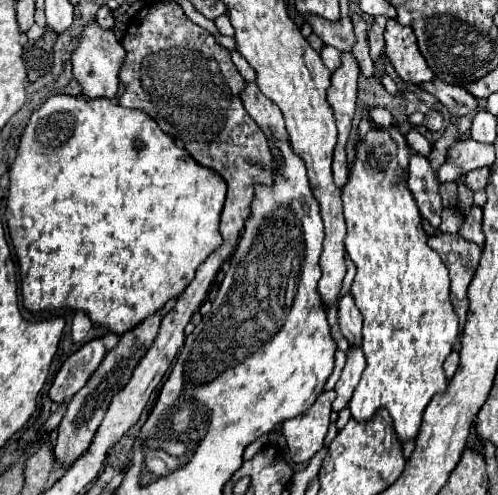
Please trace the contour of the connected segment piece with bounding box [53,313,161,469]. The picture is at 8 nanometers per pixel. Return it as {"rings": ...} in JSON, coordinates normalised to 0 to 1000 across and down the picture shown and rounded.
{"rings":[[[311,632],[311,636],[295,640],[287,653],[279,653],[271,665],[255,669],[239,685],[239,697],[211,717],[211,725],[203,729],[195,749],[183,758],[175,778],[143,806],[131,842],[127,842],[122,859],[114,863],[114,887],[110,887],[110,907],[106,907],[106,927],[122,943],[135,947],[151,927],[159,927],[175,911],[191,871],[199,867],[199,859],[207,851],[207,838],[211,838],[211,830],[219,822],[219,810],[223,810],[227,794],[235,794],[243,786],[243,778],[251,778],[259,770],[275,729],[291,717],[291,709],[307,693],[307,685],[311,685],[311,677],[319,669],[319,653],[323,653],[323,636]]]}

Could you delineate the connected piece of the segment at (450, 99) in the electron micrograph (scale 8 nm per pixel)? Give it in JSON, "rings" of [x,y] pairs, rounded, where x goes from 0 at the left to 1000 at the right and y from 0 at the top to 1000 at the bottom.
{"rings":[[[882,160],[849,168],[845,180],[861,184],[865,192],[873,192],[902,220],[902,228],[910,236],[942,232],[962,216],[962,204],[946,188],[938,188],[938,180],[918,176],[918,172],[898,172],[898,168],[882,164]]]}

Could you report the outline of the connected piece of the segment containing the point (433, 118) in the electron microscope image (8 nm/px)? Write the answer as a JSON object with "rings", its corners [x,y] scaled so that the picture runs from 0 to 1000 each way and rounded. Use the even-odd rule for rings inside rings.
{"rings":[[[865,220],[865,224],[853,232],[849,253],[853,253],[861,265],[878,265],[878,257],[890,253],[890,236],[886,236],[886,228],[873,224],[873,220]]]}

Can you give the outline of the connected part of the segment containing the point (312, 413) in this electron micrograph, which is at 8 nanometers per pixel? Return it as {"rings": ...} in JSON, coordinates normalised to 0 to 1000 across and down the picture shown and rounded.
{"rings":[[[649,790],[612,834],[564,859],[564,875],[576,891],[580,919],[592,935],[620,931],[649,903],[649,887],[661,867],[669,802],[673,790]]]}

